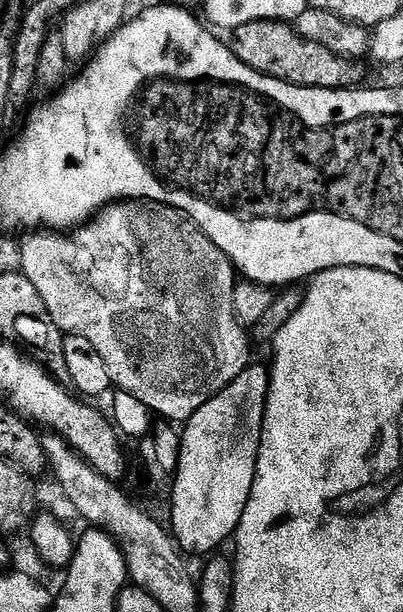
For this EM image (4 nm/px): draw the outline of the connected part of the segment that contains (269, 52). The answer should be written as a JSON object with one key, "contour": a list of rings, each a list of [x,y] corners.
{"contour":[[[251,22],[242,24],[231,35],[230,45],[232,53],[238,56],[242,64],[254,68],[254,72],[265,74],[267,78],[282,80],[291,86],[305,86],[306,88],[326,88],[327,90],[346,90],[357,85],[360,78],[360,70],[355,61],[350,58],[334,56],[328,48],[322,48],[322,44],[314,44],[301,37],[296,31],[295,25],[286,22]]]}

